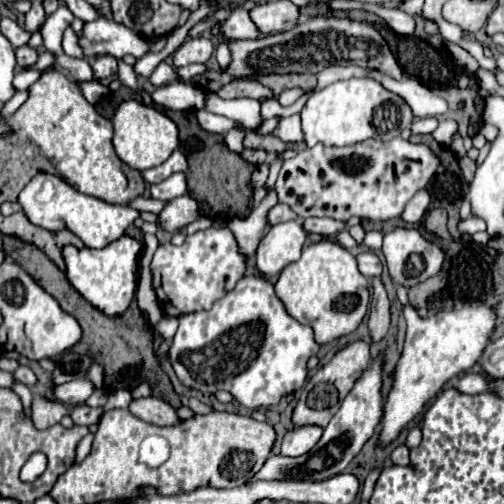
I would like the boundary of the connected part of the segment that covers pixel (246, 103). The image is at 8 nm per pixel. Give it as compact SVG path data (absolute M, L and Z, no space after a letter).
M210 92L206 94L206 106L208 112L226 116L230 120L240 122L246 130L256 130L262 124L260 116L260 100L254 98L234 98L234 100L224 100L218 94Z

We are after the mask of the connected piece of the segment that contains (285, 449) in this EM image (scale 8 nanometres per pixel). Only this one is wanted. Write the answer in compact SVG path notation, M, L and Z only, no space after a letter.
M304 426L304 428L292 428L290 432L286 432L284 442L282 442L282 456L302 456L308 454L318 440L322 438L322 428L316 426Z

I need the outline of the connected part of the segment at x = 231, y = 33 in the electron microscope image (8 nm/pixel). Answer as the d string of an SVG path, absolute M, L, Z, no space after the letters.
M232 12L230 18L226 18L220 24L220 32L226 40L248 40L258 38L260 32L256 32L256 26L252 24L248 12Z

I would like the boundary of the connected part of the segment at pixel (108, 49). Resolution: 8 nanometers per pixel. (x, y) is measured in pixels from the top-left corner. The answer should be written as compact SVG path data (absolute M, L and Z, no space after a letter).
M100 16L100 20L94 20L92 24L84 24L80 46L84 48L86 58L92 58L98 52L116 54L116 58L122 58L126 54L142 58L150 52L150 44L144 38L140 38L124 24L118 24L104 16Z

